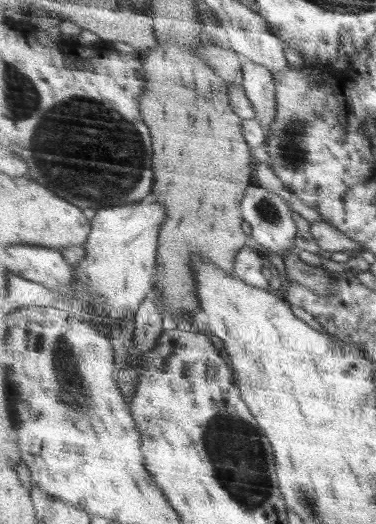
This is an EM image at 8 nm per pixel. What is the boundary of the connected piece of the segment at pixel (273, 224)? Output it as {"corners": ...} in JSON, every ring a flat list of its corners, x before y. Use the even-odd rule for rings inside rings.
{"corners":[[255,183,247,191,242,206,245,219,252,227,251,237,267,248,268,252,278,253,285,259,289,253,298,253,300,251,295,246,295,236,299,232,297,222,293,220,291,207,279,194]]}

